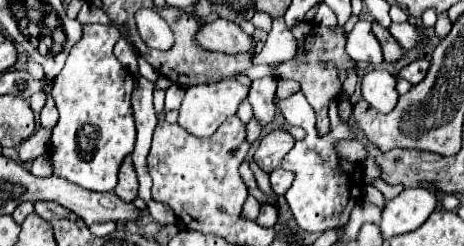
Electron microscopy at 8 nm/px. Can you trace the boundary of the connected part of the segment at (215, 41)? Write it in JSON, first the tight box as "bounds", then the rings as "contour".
{"bounds":[198,20,254,54],"contour":[[[214,20],[210,24],[204,24],[198,30],[198,44],[204,50],[224,52],[224,54],[246,54],[252,52],[254,42],[252,38],[230,20]]]}

